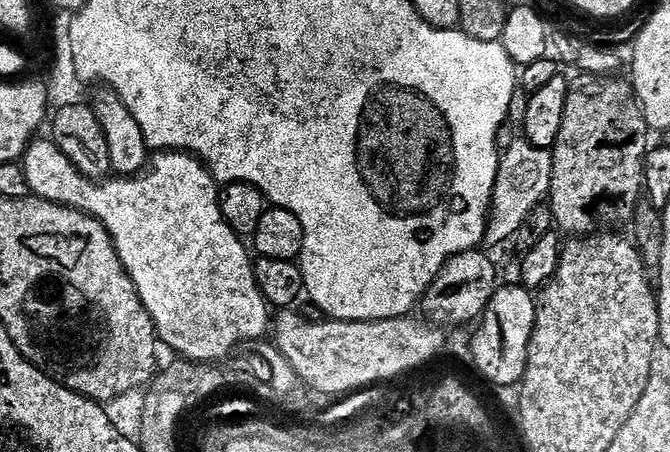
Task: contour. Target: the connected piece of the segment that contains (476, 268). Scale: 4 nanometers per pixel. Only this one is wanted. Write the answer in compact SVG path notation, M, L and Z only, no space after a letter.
M471 248L454 258L450 258L443 266L436 281L428 287L428 293L422 301L423 315L437 326L456 328L459 324L479 321L488 308L488 303L496 293L496 268L490 257L480 248Z

